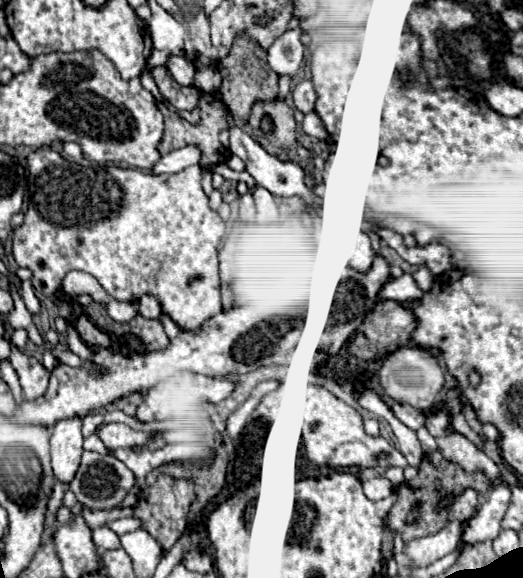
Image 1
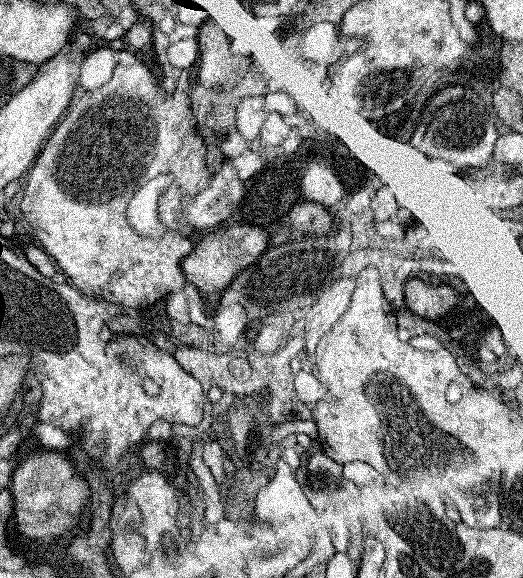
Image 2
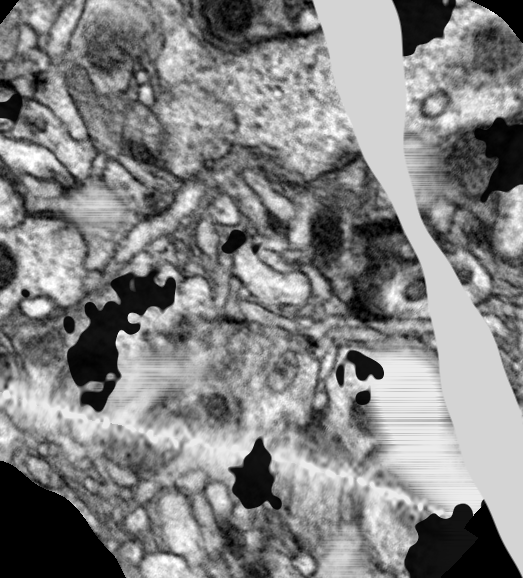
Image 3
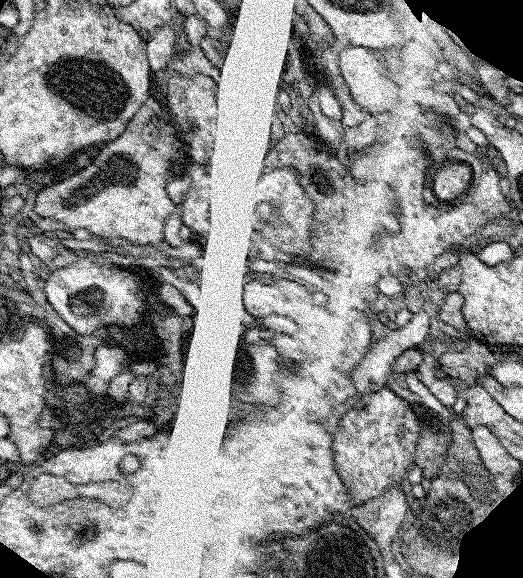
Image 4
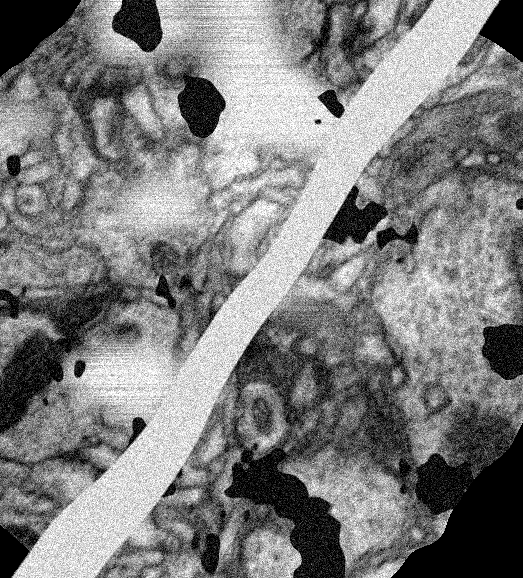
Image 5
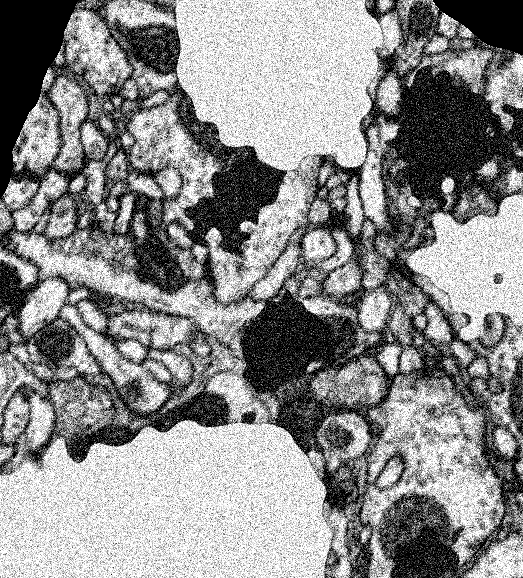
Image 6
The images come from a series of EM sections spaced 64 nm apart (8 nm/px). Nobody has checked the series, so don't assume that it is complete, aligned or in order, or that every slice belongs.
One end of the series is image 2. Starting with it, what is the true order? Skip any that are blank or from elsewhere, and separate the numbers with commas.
2, 6, 1, 5, 3, 4

